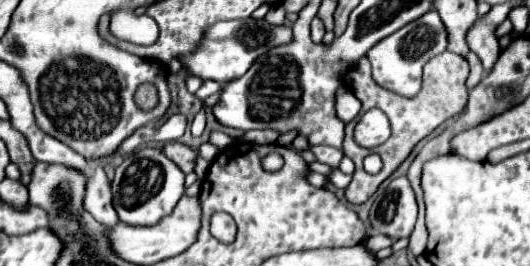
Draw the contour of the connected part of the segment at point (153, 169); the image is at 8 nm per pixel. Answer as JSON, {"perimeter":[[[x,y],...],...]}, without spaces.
{"perimeter":[[[144,148],[128,156],[118,168],[112,180],[114,208],[122,222],[130,226],[152,226],[168,216],[184,194],[184,172],[168,160],[162,150]]]}

